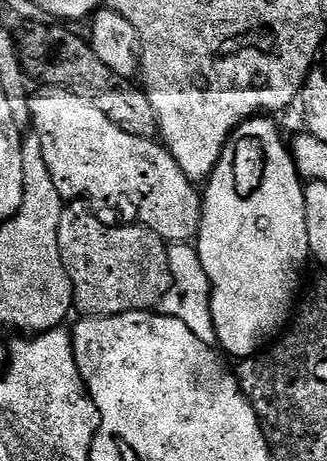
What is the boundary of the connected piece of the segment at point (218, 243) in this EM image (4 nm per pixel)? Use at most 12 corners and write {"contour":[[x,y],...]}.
{"contour":[[270,116],[201,193],[215,340],[288,328],[311,257],[305,182]]}

